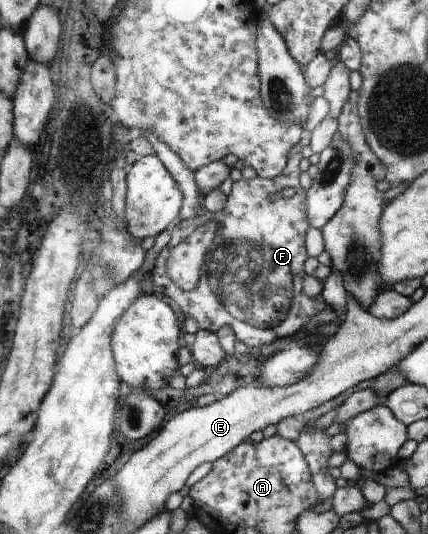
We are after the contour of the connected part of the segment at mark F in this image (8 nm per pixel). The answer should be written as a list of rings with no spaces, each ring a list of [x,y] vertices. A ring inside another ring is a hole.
[[[300,146],[290,153],[289,162],[285,170],[274,179],[255,177],[253,180],[241,179],[232,184],[231,192],[223,211],[212,213],[201,206],[192,219],[180,219],[179,224],[171,228],[169,244],[183,242],[198,226],[206,222],[216,223],[214,247],[207,256],[204,273],[201,275],[197,286],[190,291],[184,291],[177,286],[165,273],[166,250],[162,249],[156,258],[151,271],[152,289],[154,294],[169,296],[177,302],[185,317],[193,317],[198,322],[199,328],[217,332],[222,326],[230,326],[236,339],[250,347],[268,345],[279,338],[294,338],[294,335],[305,326],[315,314],[324,310],[326,302],[323,295],[311,298],[302,290],[302,280],[305,278],[303,264],[308,258],[304,238],[310,227],[306,215],[306,191],[299,185],[299,161],[306,152]],[[285,188],[294,188],[295,194],[282,197]]]

